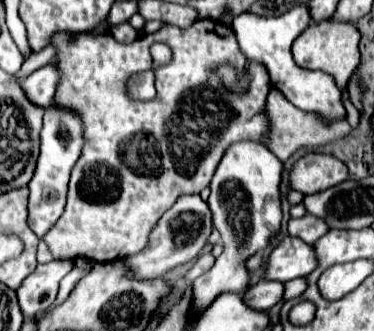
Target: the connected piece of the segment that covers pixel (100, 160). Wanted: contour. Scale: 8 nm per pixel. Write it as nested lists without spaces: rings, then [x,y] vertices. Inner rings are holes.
[[[195,21],[187,29],[165,25],[161,31],[137,37],[129,45],[121,45],[119,41],[115,41],[115,37],[111,37],[111,33],[97,35],[61,31],[55,33],[49,43],[57,51],[51,65],[57,63],[59,69],[63,67],[63,77],[59,83],[59,91],[55,91],[53,103],[63,109],[73,109],[73,113],[79,113],[83,121],[83,149],[79,161],[71,171],[65,211],[51,227],[51,231],[43,237],[55,259],[87,257],[93,261],[115,261],[139,253],[147,245],[151,227],[167,209],[171,209],[177,197],[181,197],[183,193],[200,193],[201,198],[207,201],[213,173],[231,143],[241,139],[265,139],[269,127],[265,115],[265,99],[271,89],[269,75],[265,65],[247,61],[247,57],[243,57],[231,26],[215,21]],[[153,43],[169,45],[173,53],[169,63],[159,67],[153,65],[153,57],[149,51]],[[221,61],[231,61],[239,69],[249,67],[253,79],[245,97],[229,93],[215,77],[207,77],[207,69]],[[149,69],[153,69],[155,73],[157,99],[131,99],[127,93],[129,77],[133,73]]]

